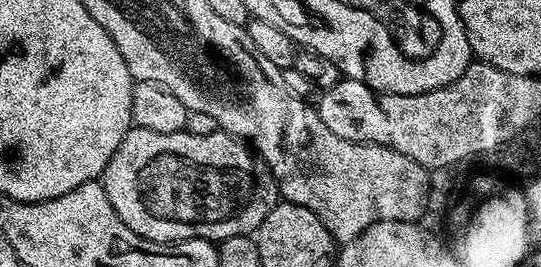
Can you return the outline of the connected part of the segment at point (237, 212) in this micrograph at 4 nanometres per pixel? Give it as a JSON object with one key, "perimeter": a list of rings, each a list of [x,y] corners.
{"perimeter":[[[132,126],[117,145],[117,153],[109,157],[101,182],[109,205],[117,209],[117,217],[141,237],[158,243],[180,243],[186,239],[222,241],[238,235],[251,235],[259,230],[261,221],[280,202],[279,184],[263,160],[253,154],[244,140],[225,131],[198,135],[186,129],[177,133],[153,133],[153,129]]]}

